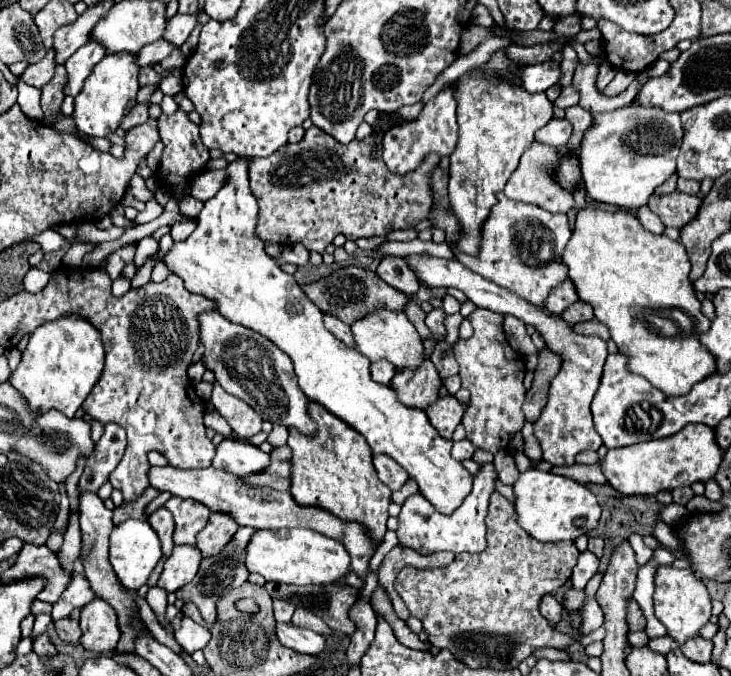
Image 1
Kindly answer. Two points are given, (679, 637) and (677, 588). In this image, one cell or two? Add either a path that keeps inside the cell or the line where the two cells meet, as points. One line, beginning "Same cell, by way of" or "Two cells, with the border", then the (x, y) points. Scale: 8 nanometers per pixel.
Same cell, by way of (685, 626)

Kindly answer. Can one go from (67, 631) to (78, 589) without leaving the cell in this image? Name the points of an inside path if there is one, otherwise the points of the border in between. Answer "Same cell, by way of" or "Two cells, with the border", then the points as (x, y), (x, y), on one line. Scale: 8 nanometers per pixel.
Two cells, with the border (53, 621), (59, 621), (60, 619), (69, 617), (70, 613), (73, 613), (76, 609), (81, 610)

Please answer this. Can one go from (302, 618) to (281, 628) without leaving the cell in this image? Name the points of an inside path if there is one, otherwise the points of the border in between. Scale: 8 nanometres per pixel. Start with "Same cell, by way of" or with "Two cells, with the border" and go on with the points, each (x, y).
Two cells, with the border (291, 622), (295, 626), (308, 628), (312, 631), (321, 633), (323, 636), (326, 636)

